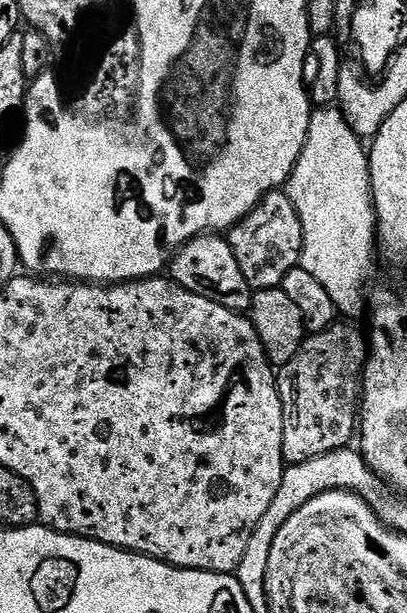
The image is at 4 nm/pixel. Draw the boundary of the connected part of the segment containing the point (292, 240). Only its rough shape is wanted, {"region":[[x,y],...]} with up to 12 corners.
{"region":[[266,193],[226,232],[253,292],[300,266],[302,221]]}

